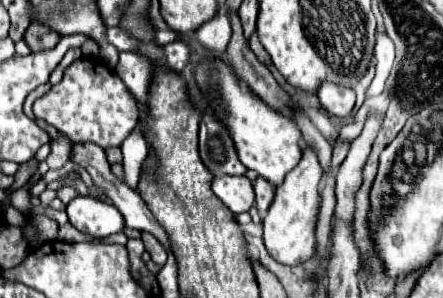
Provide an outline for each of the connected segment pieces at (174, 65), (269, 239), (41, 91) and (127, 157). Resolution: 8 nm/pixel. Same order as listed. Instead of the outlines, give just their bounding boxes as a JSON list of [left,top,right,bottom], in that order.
[[164,40,190,72],[264,148,322,266],[23,83,52,121],[120,130,148,189]]

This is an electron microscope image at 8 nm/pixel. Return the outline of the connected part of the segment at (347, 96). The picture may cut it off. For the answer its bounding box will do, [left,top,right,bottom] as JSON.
[318,82,356,118]

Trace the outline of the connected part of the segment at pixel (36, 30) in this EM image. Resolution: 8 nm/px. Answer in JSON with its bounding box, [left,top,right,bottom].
[24,22,60,52]

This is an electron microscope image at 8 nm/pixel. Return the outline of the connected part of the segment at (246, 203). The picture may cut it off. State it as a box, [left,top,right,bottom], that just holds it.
[212,176,254,214]

